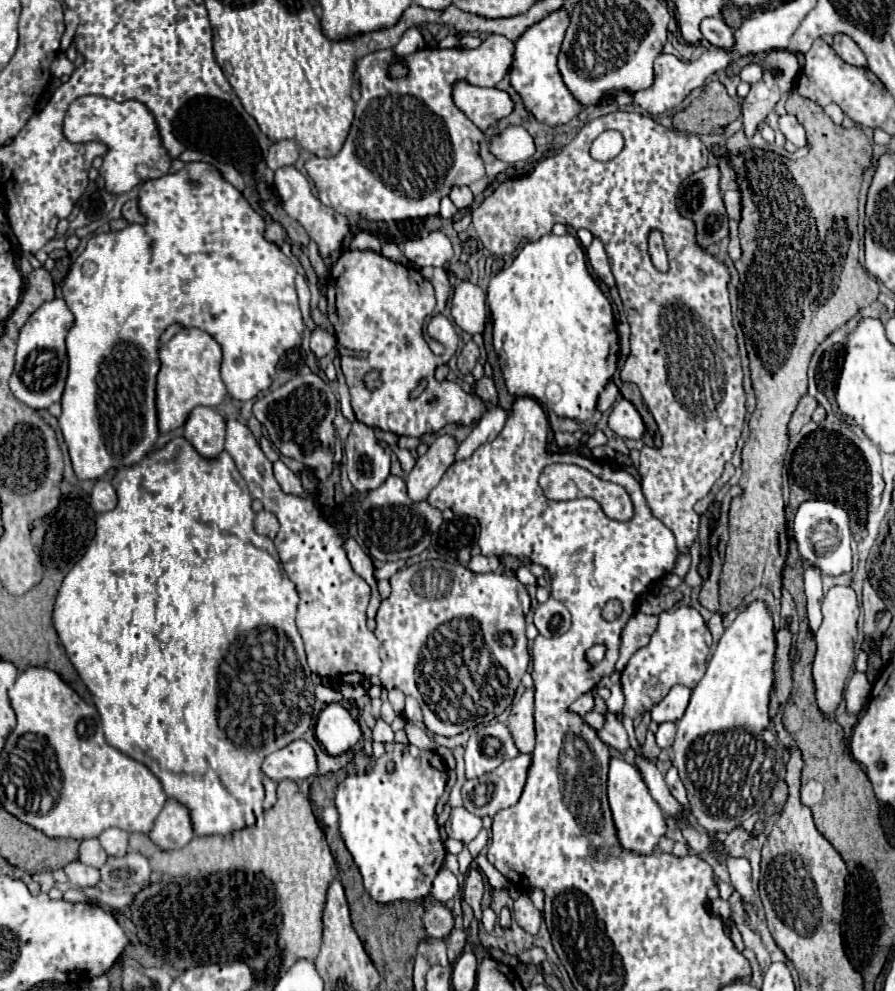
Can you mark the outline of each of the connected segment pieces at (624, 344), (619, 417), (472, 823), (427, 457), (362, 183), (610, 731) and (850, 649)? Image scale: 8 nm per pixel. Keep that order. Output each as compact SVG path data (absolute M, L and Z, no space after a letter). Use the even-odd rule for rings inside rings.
M619 323L616 326L616 330L620 340L619 359L617 362L617 369L622 369L626 358L630 353L630 326L628 323Z
M620 400L608 418L608 426L620 436L620 438L630 438L630 440L642 440L644 438L644 422L638 414L638 410L628 402Z
M464 806L460 808L452 808L450 818L446 822L446 834L450 838L456 838L464 844L468 844L470 840L474 840L482 828L482 820L476 818L474 814L470 814Z
M444 434L436 438L426 454L422 454L412 468L412 472L406 476L406 486L408 486L408 496L414 502L426 500L430 490L440 482L444 472L448 470L450 464L456 460L456 438L452 434Z
M490 34L480 48L422 48L408 56L398 56L392 48L376 50L356 60L356 74L360 80L360 100L356 102L356 118L342 150L332 158L310 158L306 170L310 180L318 186L318 198L348 218L366 218L374 222L424 218L438 214L440 200L450 194L452 186L472 184L484 176L480 160L480 144L486 134L454 104L452 90L458 82L474 86L496 86L510 70L514 58L514 42L504 36ZM396 62L408 68L406 76L394 78L390 70Z
M606 712L606 724L604 728L598 732L598 736L612 748L616 748L618 752L626 752L630 748L628 744L628 734L622 726L622 722L612 714L612 712Z
M834 586L826 592L826 598L822 602L822 626L816 630L814 638L818 644L816 658L814 658L814 684L816 684L816 700L818 708L824 714L834 714L838 704L842 702L844 682L854 666L854 640L856 640L856 620L860 614L860 606L856 600L856 592L850 586Z

